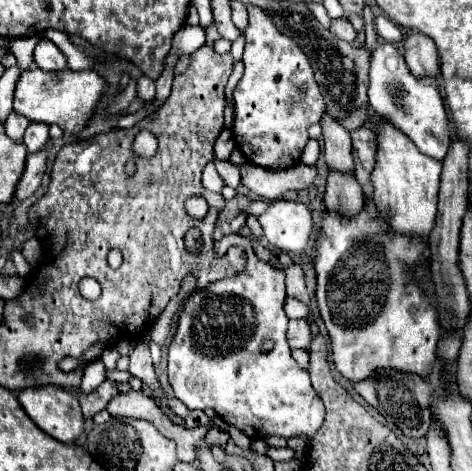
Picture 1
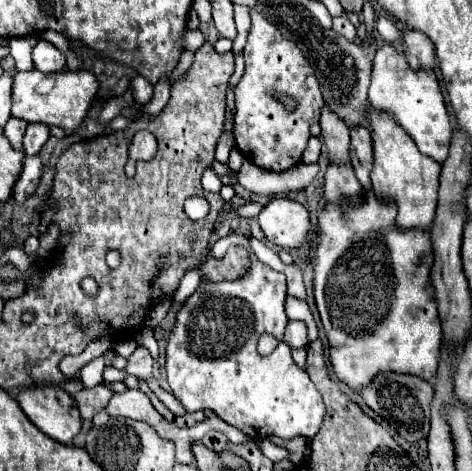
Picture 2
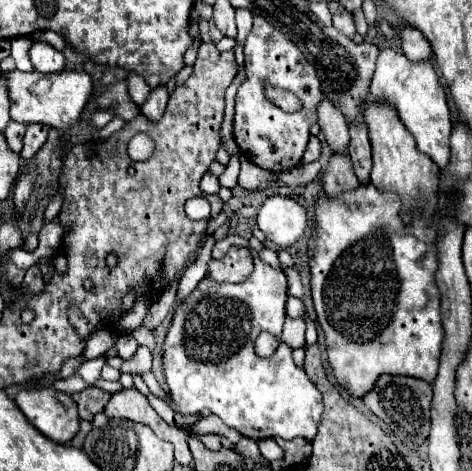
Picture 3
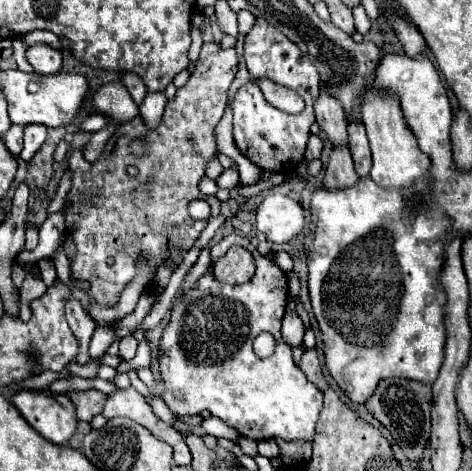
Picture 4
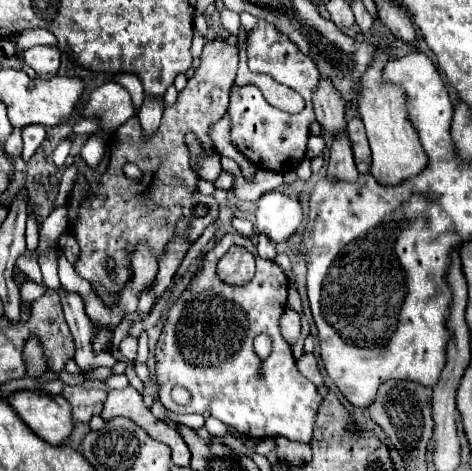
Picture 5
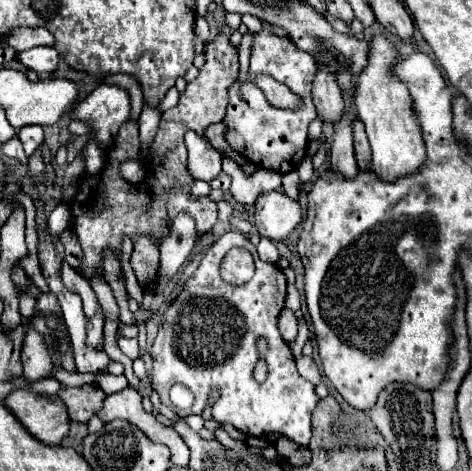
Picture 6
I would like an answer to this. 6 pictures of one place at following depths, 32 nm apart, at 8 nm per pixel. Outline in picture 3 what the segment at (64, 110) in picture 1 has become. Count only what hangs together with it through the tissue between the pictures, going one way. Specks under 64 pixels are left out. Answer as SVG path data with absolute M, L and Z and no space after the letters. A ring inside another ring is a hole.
M14 70L14 72L8 72L6 74L8 78L8 92L10 92L10 118L12 120L18 120L18 122L24 122L24 124L32 124L32 122L40 122L40 124L46 124L46 126L52 126L52 128L60 128L60 130L70 130L72 126L76 126L80 122L80 116L90 100L90 94L94 90L94 82L92 82L92 76L86 74L86 72L70 72L70 70L62 70L62 72L56 72L56 74L48 74L44 76L42 72L20 72L20 70ZM42 78L48 78L50 80L50 86L46 90L44 96L36 96L32 92L32 88L42 80Z

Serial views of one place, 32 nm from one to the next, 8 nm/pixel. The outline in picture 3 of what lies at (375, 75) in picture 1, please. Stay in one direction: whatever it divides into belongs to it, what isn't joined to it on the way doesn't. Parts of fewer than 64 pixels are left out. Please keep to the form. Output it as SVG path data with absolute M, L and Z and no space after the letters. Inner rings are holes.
M382 48L376 60L376 70L370 84L370 98L378 104L388 104L396 110L400 122L406 126L406 130L414 136L418 150L428 154L440 170L446 168L450 158L450 132L452 132L452 120L450 110L446 104L444 88L440 86L440 80L432 68L432 64L412 64L404 54Z

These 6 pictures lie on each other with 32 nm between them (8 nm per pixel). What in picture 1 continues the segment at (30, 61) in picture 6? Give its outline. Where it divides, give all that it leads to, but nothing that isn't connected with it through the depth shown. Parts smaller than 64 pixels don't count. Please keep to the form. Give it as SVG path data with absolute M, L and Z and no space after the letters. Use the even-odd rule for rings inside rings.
M40 40L34 48L34 62L38 68L46 70L46 72L58 72L66 68L66 56L60 52L60 48L56 48L56 44L52 44L50 40Z

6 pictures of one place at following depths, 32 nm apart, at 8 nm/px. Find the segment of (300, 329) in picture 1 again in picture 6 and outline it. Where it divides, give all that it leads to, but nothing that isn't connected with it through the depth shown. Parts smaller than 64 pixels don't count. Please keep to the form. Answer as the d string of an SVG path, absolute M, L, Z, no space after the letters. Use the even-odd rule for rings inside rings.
M284 308L284 312L280 314L280 320L278 320L278 326L280 326L282 338L284 338L288 344L296 340L296 336L298 336L298 318L296 318L296 314L294 314L292 310Z

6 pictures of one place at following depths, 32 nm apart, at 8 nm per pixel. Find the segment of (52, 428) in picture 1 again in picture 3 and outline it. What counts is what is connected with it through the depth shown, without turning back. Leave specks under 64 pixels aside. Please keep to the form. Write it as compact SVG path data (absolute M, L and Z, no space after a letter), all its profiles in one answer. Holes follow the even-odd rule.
M52 386L22 388L14 402L34 428L58 444L70 444L80 428L76 402Z

